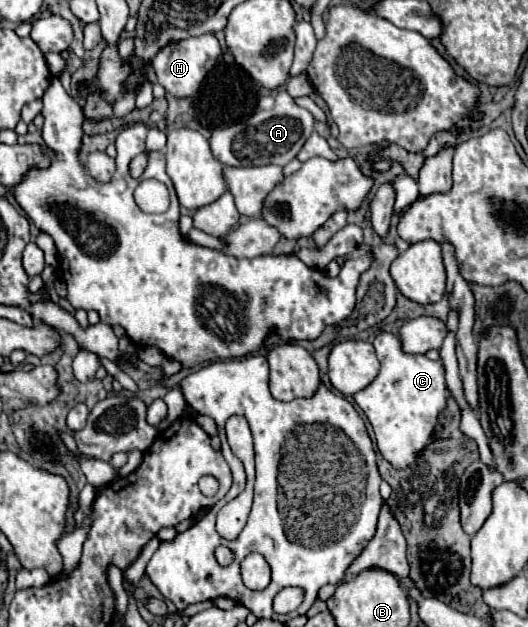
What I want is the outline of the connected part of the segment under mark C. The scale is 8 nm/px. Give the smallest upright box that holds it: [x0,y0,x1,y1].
[354,331,446,469]

